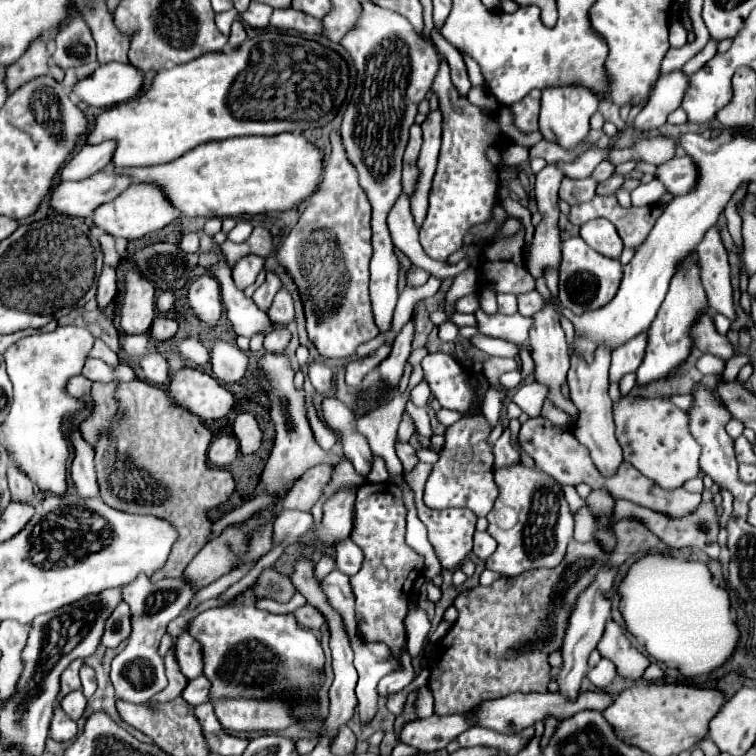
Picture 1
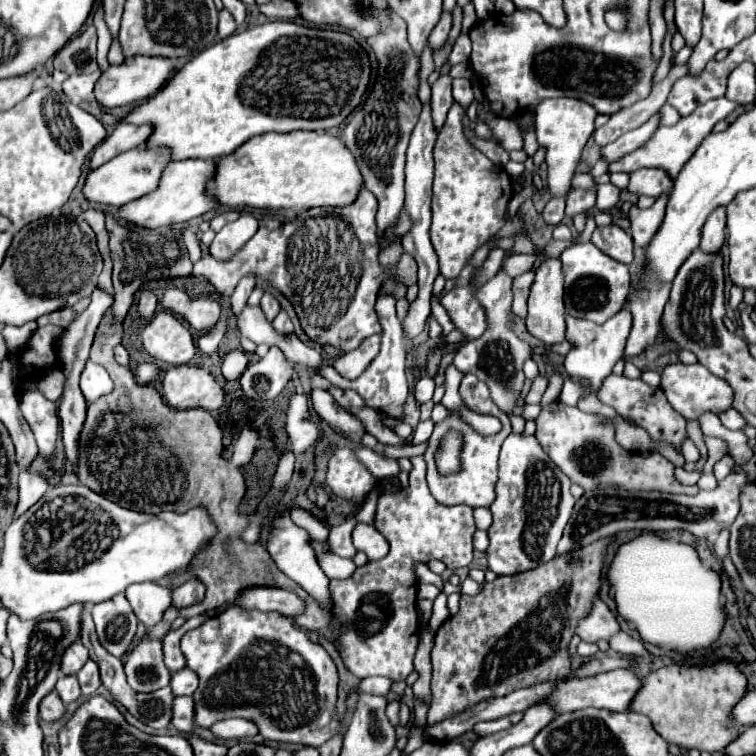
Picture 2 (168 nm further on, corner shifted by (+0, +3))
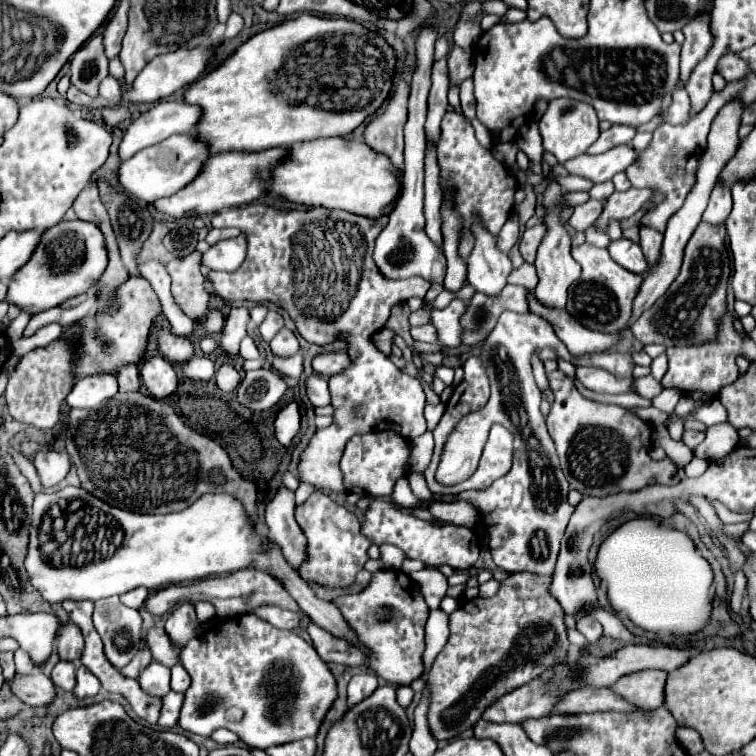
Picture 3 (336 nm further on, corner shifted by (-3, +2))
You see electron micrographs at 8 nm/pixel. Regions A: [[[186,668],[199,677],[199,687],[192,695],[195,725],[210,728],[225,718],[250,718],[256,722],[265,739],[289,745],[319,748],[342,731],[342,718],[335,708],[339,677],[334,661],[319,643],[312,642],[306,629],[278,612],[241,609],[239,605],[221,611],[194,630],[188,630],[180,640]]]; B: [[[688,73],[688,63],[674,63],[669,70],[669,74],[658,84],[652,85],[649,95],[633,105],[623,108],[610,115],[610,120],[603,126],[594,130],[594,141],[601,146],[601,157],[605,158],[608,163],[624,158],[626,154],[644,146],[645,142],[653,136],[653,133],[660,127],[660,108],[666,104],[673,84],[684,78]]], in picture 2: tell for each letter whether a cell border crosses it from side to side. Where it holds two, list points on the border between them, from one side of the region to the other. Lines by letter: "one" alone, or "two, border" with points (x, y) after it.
A: one
B: two, border (658, 112), (654, 112), (643, 123), (601, 146)

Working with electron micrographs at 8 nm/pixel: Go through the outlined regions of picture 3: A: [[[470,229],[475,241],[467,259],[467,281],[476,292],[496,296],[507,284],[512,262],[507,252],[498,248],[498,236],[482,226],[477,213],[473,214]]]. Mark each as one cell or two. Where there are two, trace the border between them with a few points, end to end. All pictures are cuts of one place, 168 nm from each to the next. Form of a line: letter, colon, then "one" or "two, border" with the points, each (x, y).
A: one

